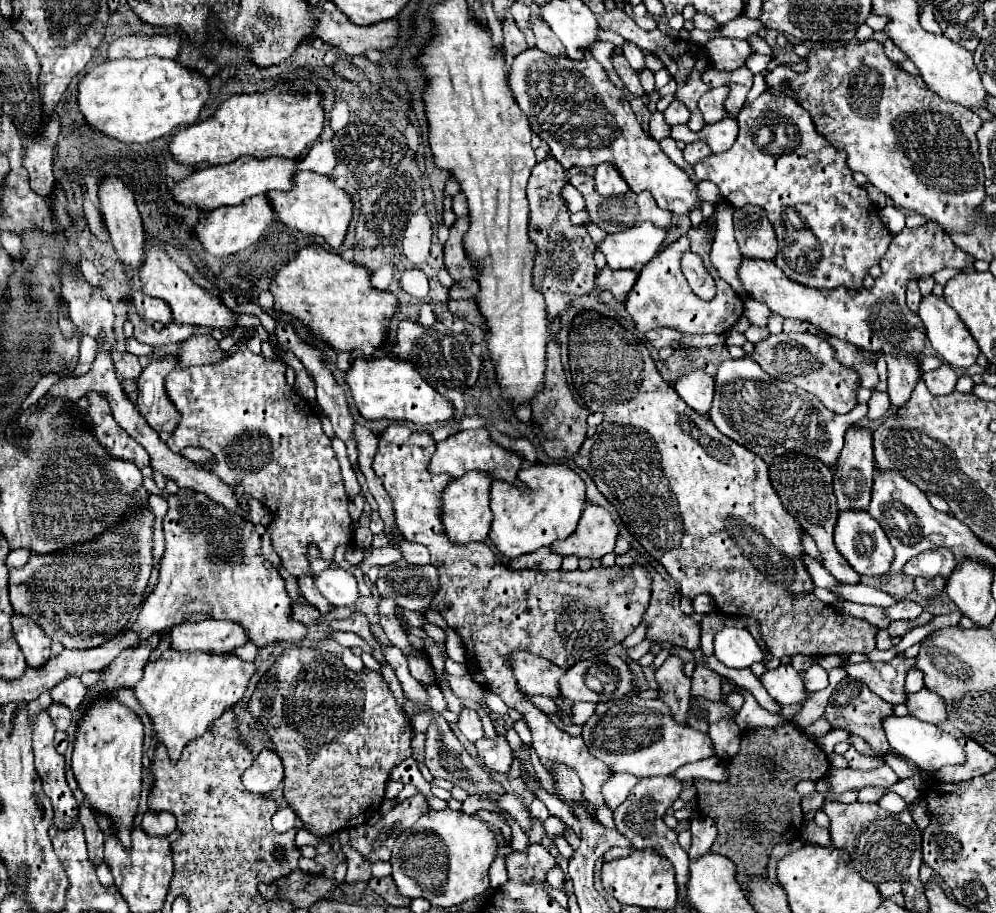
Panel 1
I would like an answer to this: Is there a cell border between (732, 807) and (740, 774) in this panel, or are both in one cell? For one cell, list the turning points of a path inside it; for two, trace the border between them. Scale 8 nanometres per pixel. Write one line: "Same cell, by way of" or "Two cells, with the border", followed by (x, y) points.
Same cell, by way of (739, 791)

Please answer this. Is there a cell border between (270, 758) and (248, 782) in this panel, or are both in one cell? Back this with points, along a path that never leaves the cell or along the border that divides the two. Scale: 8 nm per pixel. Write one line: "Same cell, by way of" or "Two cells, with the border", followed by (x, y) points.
Same cell, by way of (261, 773)

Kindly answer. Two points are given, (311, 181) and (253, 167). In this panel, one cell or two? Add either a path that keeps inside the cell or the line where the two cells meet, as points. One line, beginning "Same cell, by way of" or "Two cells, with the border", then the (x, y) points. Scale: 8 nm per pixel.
Two cells, with the border (268, 193), (272, 192), (273, 190), (292, 190), (294, 186), (294, 179), (296, 178), (298, 171)

